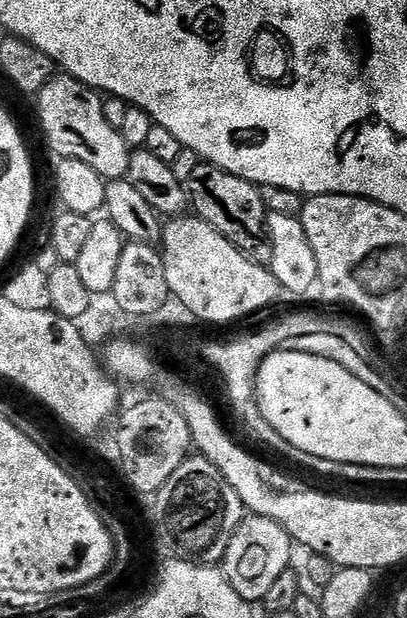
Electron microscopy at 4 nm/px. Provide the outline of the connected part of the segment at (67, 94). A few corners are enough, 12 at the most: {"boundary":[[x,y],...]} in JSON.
{"boundary":[[70,74],[40,89],[40,126],[60,158],[105,180],[130,147],[101,95]]}

